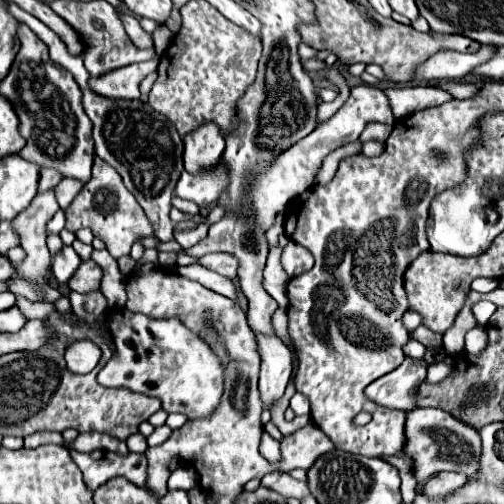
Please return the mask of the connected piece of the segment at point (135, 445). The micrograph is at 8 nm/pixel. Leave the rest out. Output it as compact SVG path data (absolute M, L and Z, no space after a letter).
M135 433L135 435L129 437L125 443L127 443L129 451L135 451L135 453L143 453L143 451L147 449L147 439L145 439L143 433Z

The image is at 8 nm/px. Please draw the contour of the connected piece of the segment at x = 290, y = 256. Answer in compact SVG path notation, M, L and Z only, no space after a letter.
M289 241L289 245L285 245L285 251L281 255L281 265L289 277L297 277L313 267L313 255L299 243Z

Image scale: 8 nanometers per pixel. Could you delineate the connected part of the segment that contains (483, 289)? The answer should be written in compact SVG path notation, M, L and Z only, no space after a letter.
M479 277L479 279L473 281L473 289L479 291L479 293L489 293L489 291L493 291L497 285L499 285L497 279L483 279L483 277Z

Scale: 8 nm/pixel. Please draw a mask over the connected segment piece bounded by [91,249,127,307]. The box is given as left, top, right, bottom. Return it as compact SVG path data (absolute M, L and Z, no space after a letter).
M93 249L91 259L103 269L103 281L101 281L101 291L105 293L109 307L123 307L127 297L125 297L125 277L121 275L117 261L109 255L107 249Z

